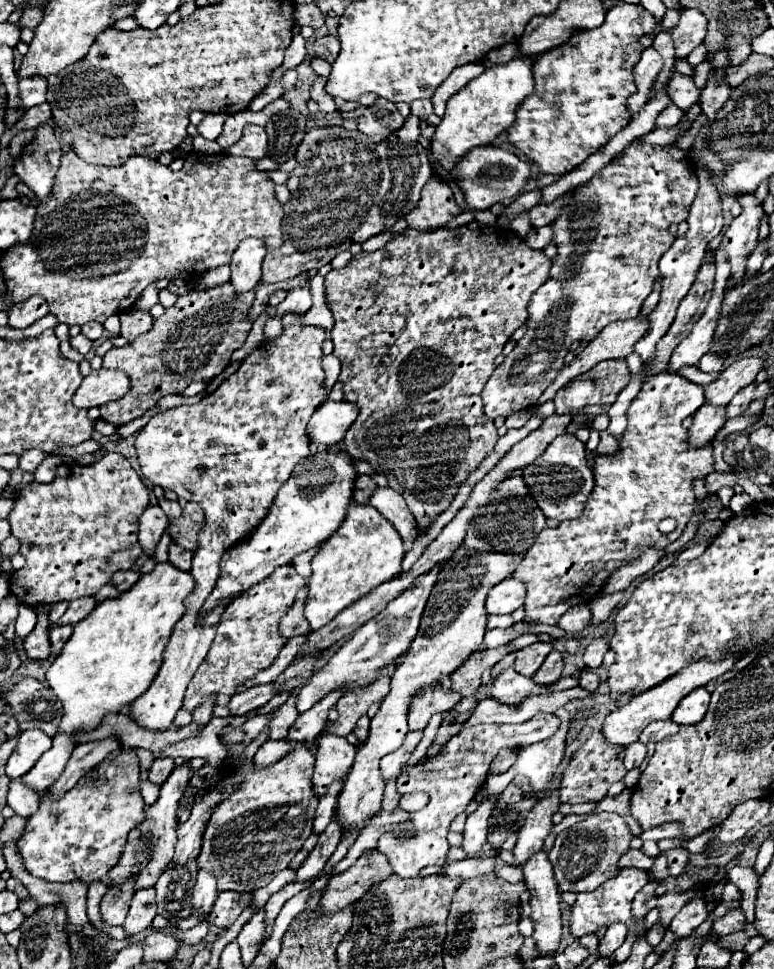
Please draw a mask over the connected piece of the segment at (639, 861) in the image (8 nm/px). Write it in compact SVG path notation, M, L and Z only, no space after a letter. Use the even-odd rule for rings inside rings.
M628 849L626 851L626 855L622 855L620 859L618 859L618 867L622 869L622 867L638 867L638 869L646 869L646 871L650 871L650 867L654 865L654 857L648 857L648 855L644 855L640 849Z

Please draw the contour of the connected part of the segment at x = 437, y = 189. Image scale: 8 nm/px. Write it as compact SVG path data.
M432 175L432 179L422 189L418 207L414 207L410 215L406 215L406 223L412 225L414 229L434 231L446 225L458 213L462 211L454 203L450 185L446 181L438 181L438 177Z

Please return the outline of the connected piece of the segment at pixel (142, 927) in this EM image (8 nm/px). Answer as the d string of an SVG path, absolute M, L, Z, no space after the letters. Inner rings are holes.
M142 889L134 895L134 901L130 905L128 917L124 921L124 931L126 931L126 941L130 941L132 937L140 935L142 931L146 931L152 923L152 919L156 917L156 897L154 897L154 889Z

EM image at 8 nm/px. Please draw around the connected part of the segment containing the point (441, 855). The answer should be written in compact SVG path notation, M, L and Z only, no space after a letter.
M538 713L520 725L476 725L454 735L438 755L432 755L432 757L426 755L416 765L406 767L406 771L396 779L398 793L404 797L404 795L422 791L430 797L430 801L424 809L410 813L410 819L406 823L412 825L414 829L412 835L400 837L394 831L386 831L378 837L376 851L388 857L394 873L398 873L400 877L416 877L422 867L442 865L450 849L446 841L448 825L476 797L478 789L484 785L488 777L488 769L494 757L498 755L498 751L504 747L522 749L526 745L540 743L552 737L558 725L560 721L554 713Z

